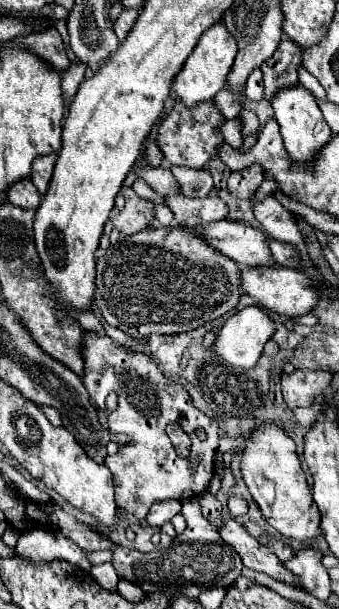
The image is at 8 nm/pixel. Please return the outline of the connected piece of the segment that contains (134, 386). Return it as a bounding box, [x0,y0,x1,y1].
[84,332,218,522]

